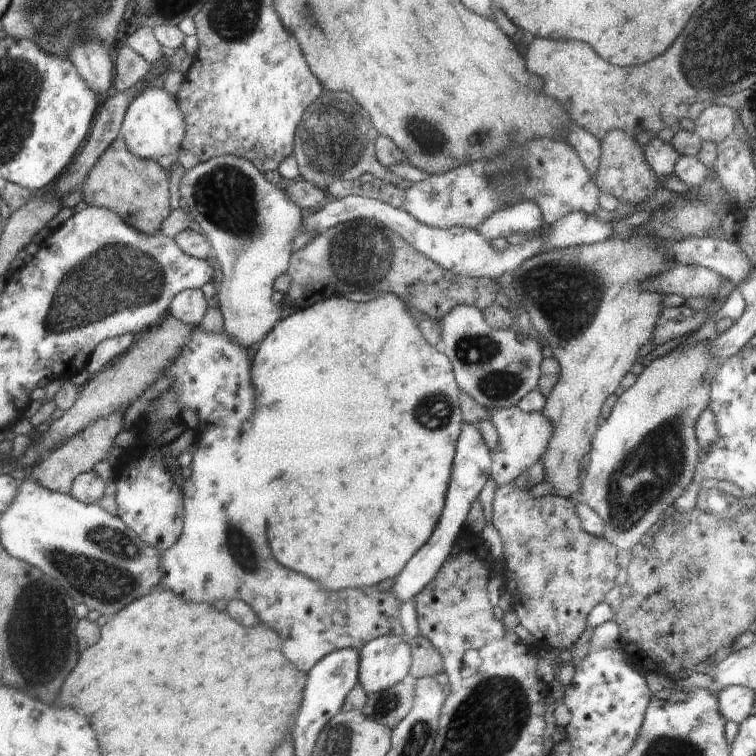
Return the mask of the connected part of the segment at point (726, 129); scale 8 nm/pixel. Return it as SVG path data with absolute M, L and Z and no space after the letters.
M714 105L702 110L693 120L694 133L701 139L709 140L717 145L726 138L733 136L735 122L739 112L726 105Z

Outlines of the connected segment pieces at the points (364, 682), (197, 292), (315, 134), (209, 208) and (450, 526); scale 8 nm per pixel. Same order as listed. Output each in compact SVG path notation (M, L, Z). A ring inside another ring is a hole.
M379 636L359 651L358 683L366 694L409 679L411 650L407 638Z
M186 289L172 299L169 314L188 326L197 326L211 303L201 289Z
M326 94L322 98L318 97L302 115L302 120L298 123L294 135L293 156L305 181L314 183L318 188L326 192L327 186L336 179L353 181L362 174L372 174L373 178L392 182L394 176L384 168L376 158L375 140L379 132L374 128L370 116L358 105L356 100L352 100L348 94Z
M222 155L200 162L186 170L180 179L179 191L182 207L187 211L192 222L202 228L202 234L210 243L212 259L217 268L222 270L222 282L214 303L223 316L223 330L230 340L240 348L248 350L260 343L280 320L299 311L299 308L286 308L282 303L272 302L273 282L278 275L287 272L292 256L294 237L302 231L304 211L298 208L288 194L284 194L277 185L266 177L246 158Z
M462 421L462 430L458 442L456 442L456 452L445 505L438 524L430 535L429 541L406 563L402 572L398 574L394 584L392 584L391 590L400 602L404 603L411 600L438 574L438 570L442 568L452 550L458 533L464 526L464 521L472 503L478 498L478 494L480 494L480 490L482 490L488 478L490 478L490 450L486 446L484 438L480 436L480 430L472 424L466 424Z

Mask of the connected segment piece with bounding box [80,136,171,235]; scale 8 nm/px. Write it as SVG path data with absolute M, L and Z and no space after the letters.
M118 136L94 164L80 190L83 201L90 206L107 208L114 214L118 214L128 226L144 234L158 235L162 222L171 211L169 175L170 170L165 169L156 161L131 154L126 148L124 138Z

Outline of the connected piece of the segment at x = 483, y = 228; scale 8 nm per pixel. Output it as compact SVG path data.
M522 201L494 212L490 218L480 222L475 230L488 241L500 237L506 239L518 232L537 234L544 226L540 207L535 202Z

